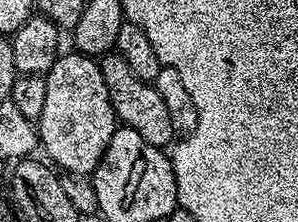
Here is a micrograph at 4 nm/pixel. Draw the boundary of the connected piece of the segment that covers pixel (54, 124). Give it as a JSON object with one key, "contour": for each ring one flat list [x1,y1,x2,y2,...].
{"contour":[[68,53,60,55,44,77,47,101,39,120,39,142,50,159,45,158,58,171,69,176,89,176,97,169,119,123,107,96,107,84,103,84,100,65,85,54]]}

